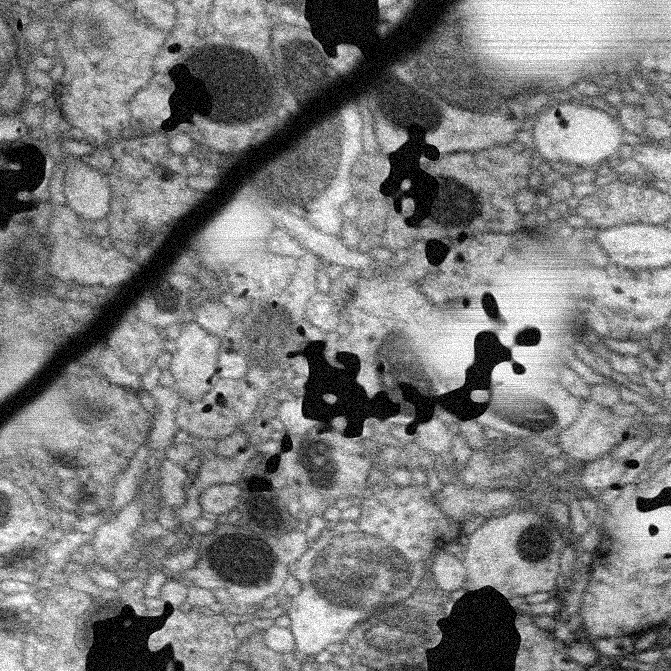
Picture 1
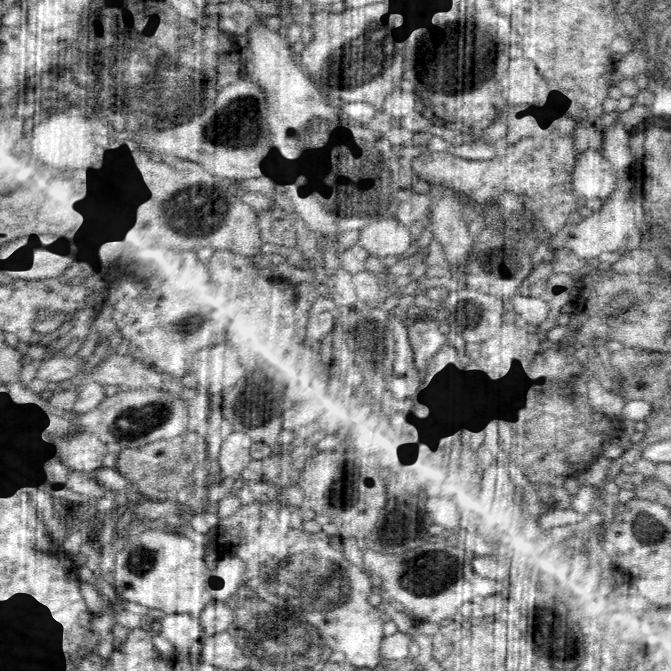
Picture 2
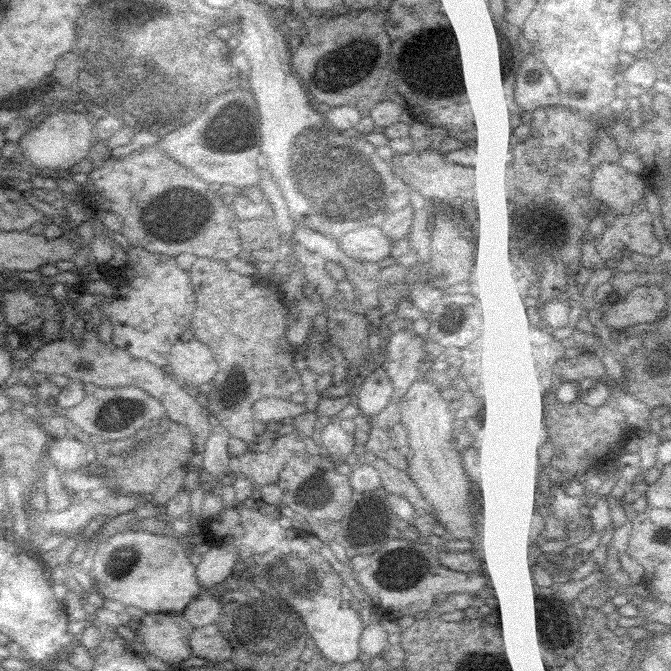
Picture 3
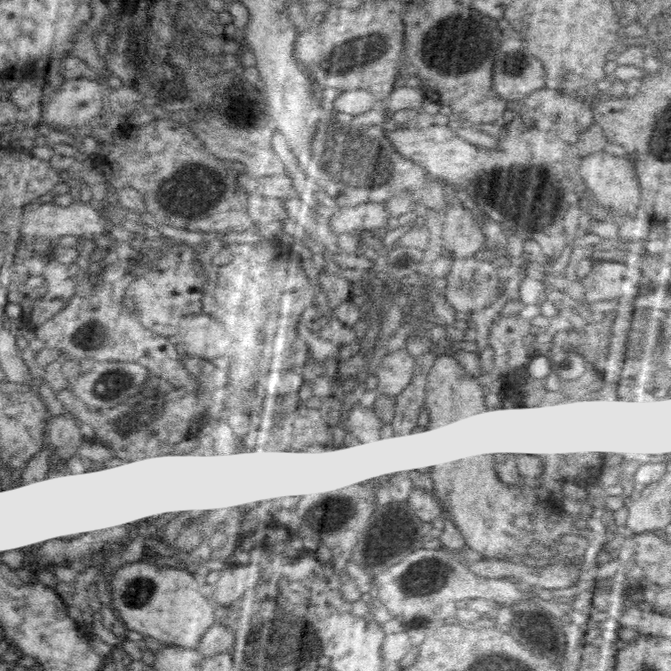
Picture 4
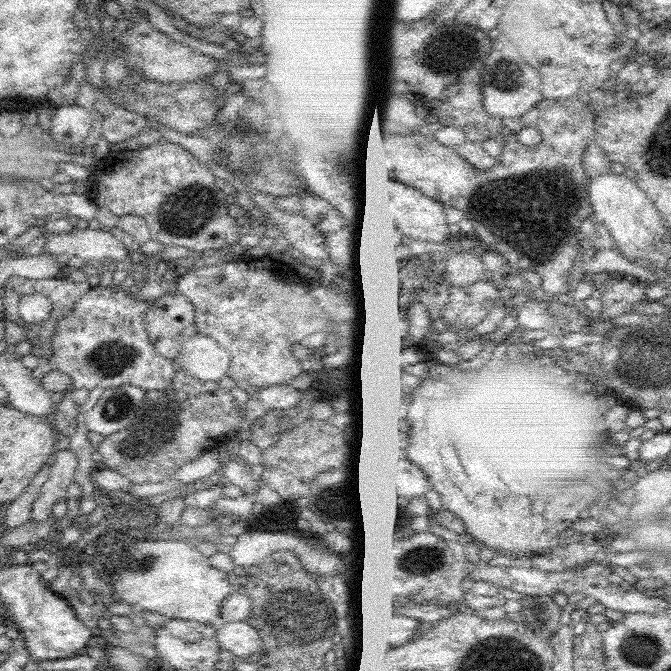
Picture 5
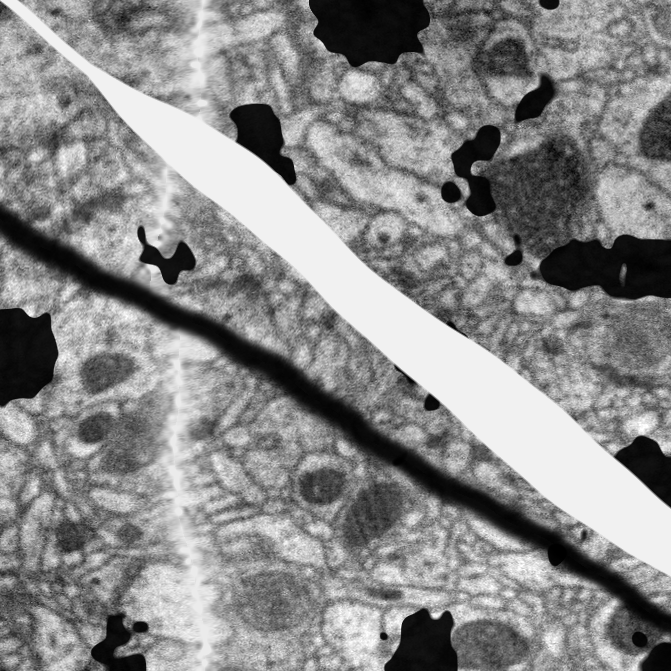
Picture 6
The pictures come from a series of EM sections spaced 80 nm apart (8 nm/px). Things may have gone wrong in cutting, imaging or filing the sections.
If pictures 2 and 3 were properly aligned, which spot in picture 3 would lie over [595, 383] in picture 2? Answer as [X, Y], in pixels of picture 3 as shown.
[622, 386]

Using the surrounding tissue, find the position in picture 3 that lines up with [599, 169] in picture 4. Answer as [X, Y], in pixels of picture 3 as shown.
[613, 187]

